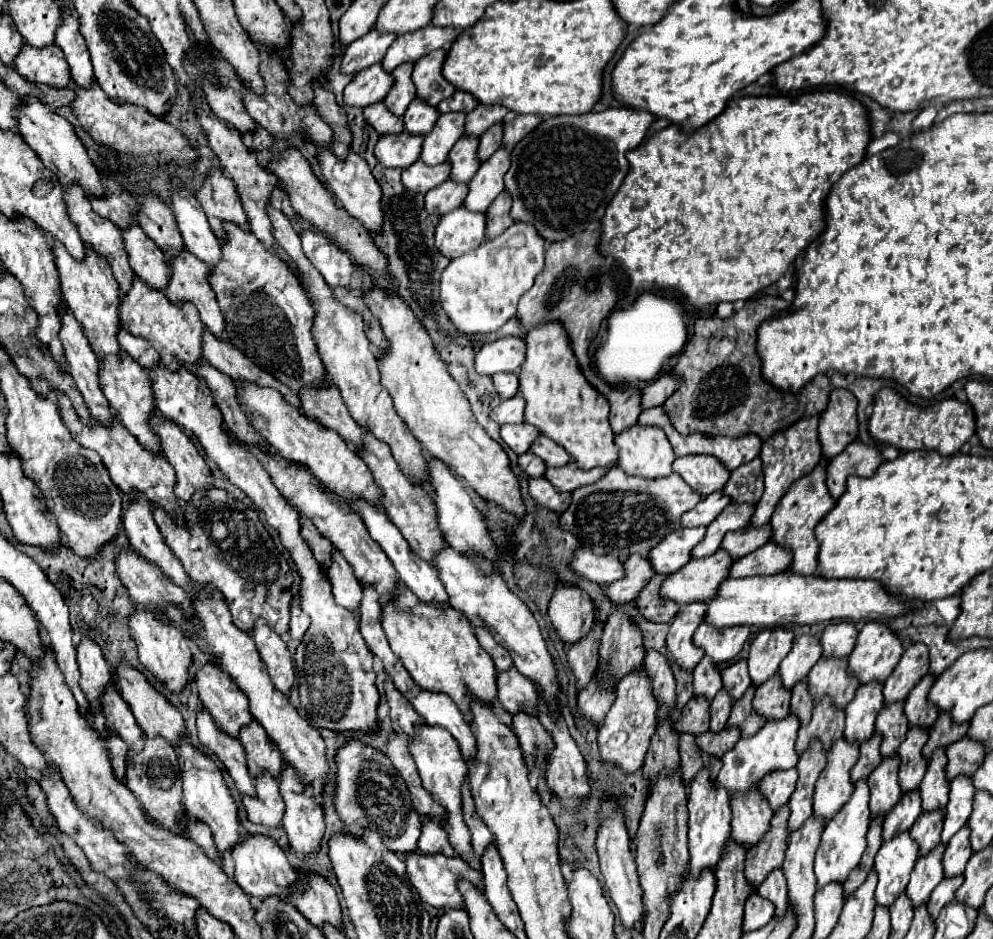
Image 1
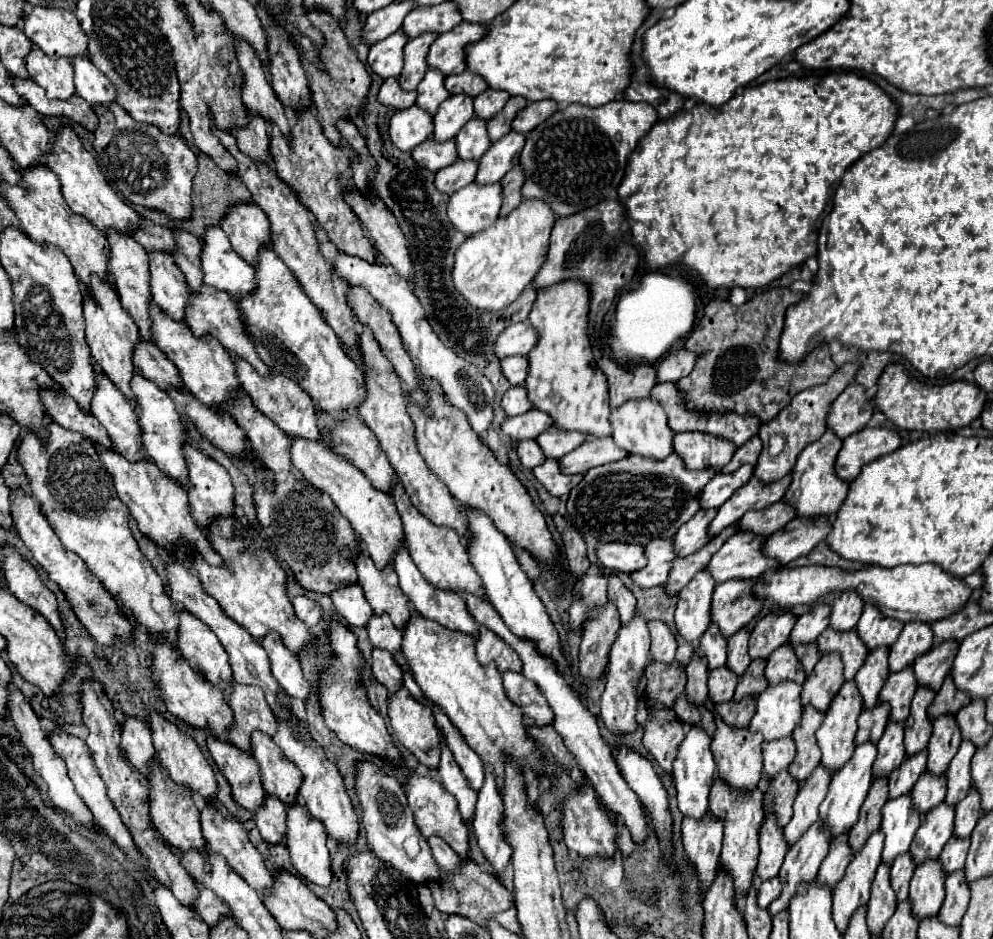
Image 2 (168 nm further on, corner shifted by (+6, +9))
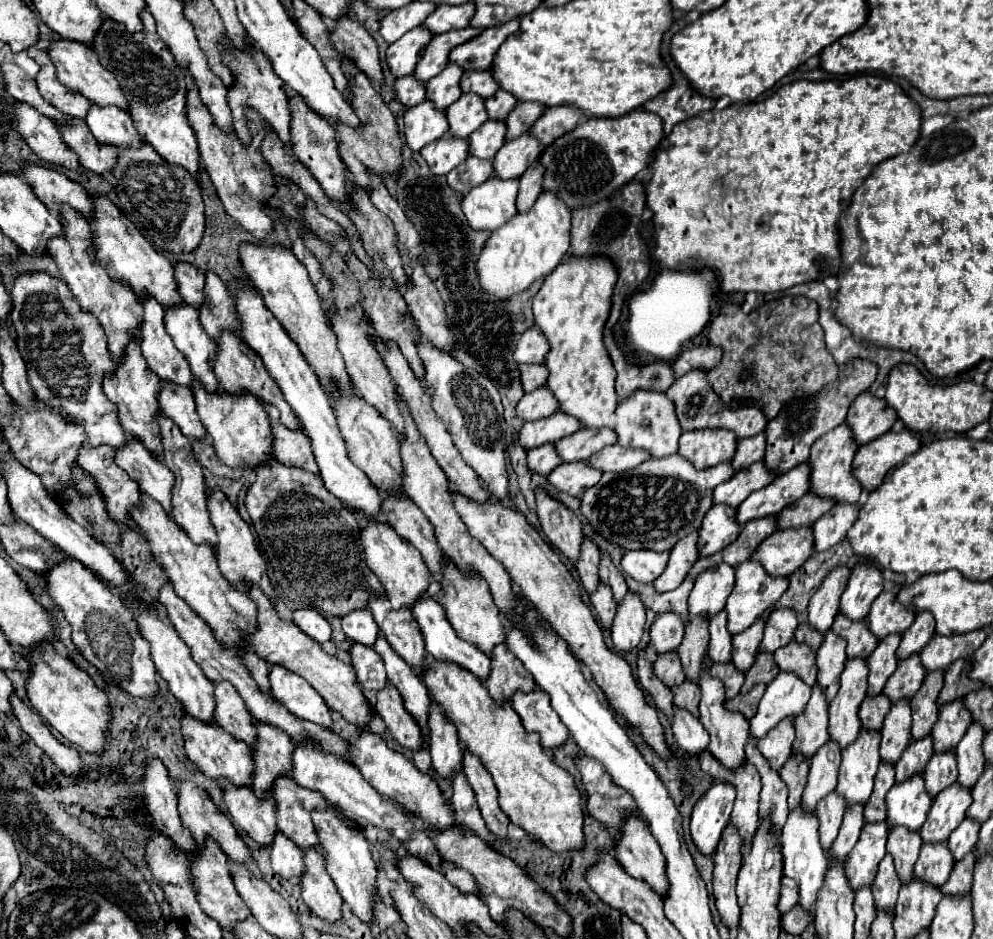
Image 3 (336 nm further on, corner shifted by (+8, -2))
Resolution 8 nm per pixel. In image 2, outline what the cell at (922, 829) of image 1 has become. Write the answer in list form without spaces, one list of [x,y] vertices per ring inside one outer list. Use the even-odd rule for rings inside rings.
[[[924,770],[922,776],[918,778],[916,786],[912,788],[912,800],[918,812],[926,814],[930,808],[940,804],[946,796],[946,776],[934,776],[932,772]]]

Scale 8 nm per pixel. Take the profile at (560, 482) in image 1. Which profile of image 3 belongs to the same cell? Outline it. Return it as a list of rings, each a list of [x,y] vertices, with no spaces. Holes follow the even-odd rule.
[[[608,445],[604,449],[600,449],[598,453],[594,453],[586,463],[590,467],[596,467],[598,471],[614,471],[614,473],[622,473],[628,471],[636,465],[640,465],[642,461],[646,461],[650,457],[648,451],[632,451],[632,449],[624,449],[620,445]]]

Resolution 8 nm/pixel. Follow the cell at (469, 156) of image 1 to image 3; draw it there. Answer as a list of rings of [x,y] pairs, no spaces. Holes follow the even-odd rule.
[[[486,121],[480,129],[476,129],[470,137],[470,151],[468,155],[478,157],[478,159],[492,159],[496,151],[504,145],[504,135],[506,135],[506,125],[504,121]]]

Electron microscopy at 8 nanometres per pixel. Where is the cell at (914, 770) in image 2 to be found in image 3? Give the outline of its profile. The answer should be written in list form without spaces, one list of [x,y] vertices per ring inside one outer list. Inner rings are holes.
[[[920,739],[920,741],[912,741],[906,751],[902,753],[900,761],[894,765],[896,769],[896,783],[904,783],[908,779],[912,779],[914,775],[922,773],[926,763],[932,759],[932,739]]]

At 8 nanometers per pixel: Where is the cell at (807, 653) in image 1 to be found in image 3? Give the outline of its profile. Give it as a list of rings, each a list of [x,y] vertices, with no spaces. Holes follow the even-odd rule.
[[[836,567],[824,579],[824,583],[816,591],[816,595],[810,599],[806,623],[820,635],[826,635],[826,631],[834,623],[834,617],[836,617],[838,605],[840,605],[840,595],[846,589],[848,577],[850,577],[850,571],[846,567]]]

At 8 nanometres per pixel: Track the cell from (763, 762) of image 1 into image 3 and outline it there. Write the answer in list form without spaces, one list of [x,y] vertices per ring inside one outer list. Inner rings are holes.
[[[780,671],[766,687],[766,693],[758,705],[758,713],[750,721],[752,737],[762,739],[782,719],[796,719],[800,713],[804,713],[808,699],[810,687],[796,679],[794,673]]]

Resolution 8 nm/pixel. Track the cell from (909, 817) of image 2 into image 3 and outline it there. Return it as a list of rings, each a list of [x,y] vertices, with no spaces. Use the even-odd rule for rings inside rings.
[[[914,775],[900,785],[894,785],[886,795],[886,825],[906,827],[908,831],[918,831],[932,807],[932,797],[924,787],[922,775]]]

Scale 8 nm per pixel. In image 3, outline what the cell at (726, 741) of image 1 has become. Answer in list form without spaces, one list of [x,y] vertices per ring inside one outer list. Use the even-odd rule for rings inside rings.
[[[756,685],[750,693],[746,693],[746,695],[738,695],[738,697],[734,697],[734,699],[730,699],[730,701],[726,701],[726,709],[730,711],[740,711],[746,719],[752,719],[754,715],[756,715],[756,707],[758,707],[758,701],[762,699],[762,695],[764,695],[764,685]]]

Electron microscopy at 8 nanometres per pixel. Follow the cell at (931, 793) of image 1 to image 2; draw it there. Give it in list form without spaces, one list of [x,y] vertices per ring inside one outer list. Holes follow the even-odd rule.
[[[954,714],[938,716],[934,720],[932,738],[928,742],[928,770],[936,774],[944,774],[950,760],[958,752],[960,742],[962,742],[962,736]]]

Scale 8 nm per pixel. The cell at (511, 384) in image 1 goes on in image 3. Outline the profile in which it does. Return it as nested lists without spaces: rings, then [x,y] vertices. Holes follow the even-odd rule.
[[[520,365],[520,383],[524,387],[524,393],[530,393],[536,387],[544,385],[546,377],[548,371],[544,365]]]

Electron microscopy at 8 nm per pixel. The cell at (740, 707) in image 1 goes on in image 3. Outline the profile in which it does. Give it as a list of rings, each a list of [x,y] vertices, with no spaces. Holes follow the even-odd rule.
[[[758,653],[754,665],[752,665],[750,671],[746,673],[746,683],[742,685],[740,693],[748,693],[748,691],[750,691],[754,685],[758,685],[758,683],[764,683],[764,685],[772,683],[772,679],[778,675],[778,671],[780,671],[780,669],[776,667],[772,653]]]

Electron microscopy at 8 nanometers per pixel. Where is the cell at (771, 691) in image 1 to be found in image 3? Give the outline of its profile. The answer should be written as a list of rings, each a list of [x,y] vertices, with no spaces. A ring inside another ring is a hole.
[[[788,643],[786,647],[780,647],[774,653],[774,661],[780,667],[780,671],[798,675],[806,685],[816,683],[816,665],[814,665],[816,653],[806,643]]]

